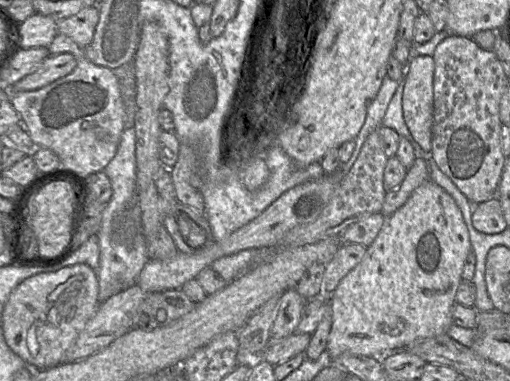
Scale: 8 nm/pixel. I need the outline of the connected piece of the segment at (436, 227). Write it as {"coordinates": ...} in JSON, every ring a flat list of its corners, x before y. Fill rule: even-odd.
{"coordinates":[[427,180,417,187,405,204,385,218,378,235,361,260,328,296,332,326,326,354,336,358,344,353,382,357,405,348,417,339,446,334,453,323,452,308,462,280,467,255,472,250,468,228,454,199,439,185]]}

